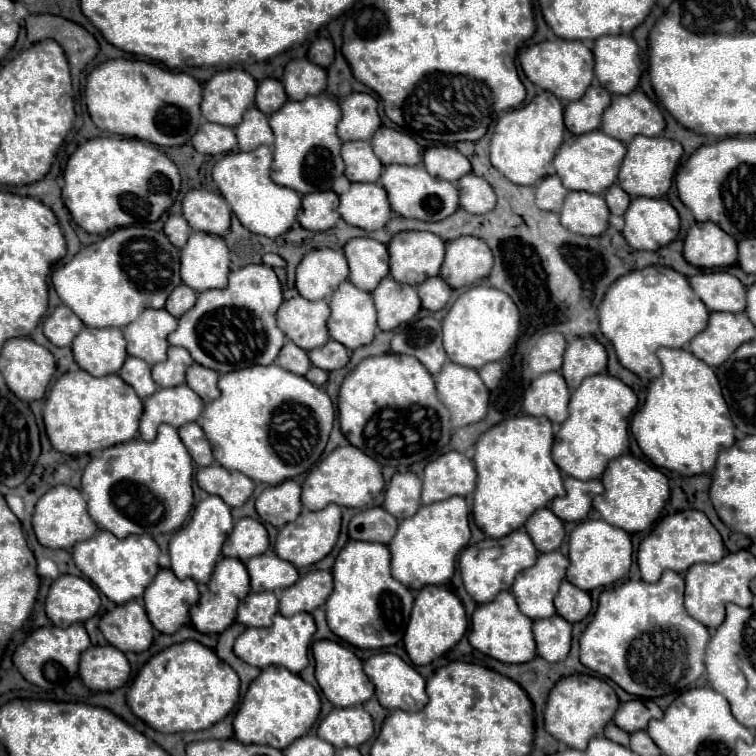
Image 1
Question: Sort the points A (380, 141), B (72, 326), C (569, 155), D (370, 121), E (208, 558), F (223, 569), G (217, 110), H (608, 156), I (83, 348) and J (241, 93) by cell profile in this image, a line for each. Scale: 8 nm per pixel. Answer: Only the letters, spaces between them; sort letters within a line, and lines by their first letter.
A
B
C H
D
E
F
G J
I

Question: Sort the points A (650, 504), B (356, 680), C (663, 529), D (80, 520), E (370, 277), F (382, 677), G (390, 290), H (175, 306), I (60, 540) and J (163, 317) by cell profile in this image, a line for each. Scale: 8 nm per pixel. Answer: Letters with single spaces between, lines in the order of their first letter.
A
B
C
D I
E
F
G
H
J

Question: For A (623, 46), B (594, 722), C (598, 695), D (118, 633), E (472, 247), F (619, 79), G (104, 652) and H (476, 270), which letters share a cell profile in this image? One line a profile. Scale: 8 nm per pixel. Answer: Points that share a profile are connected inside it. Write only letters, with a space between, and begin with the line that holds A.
A F
B C
D
E H
G

